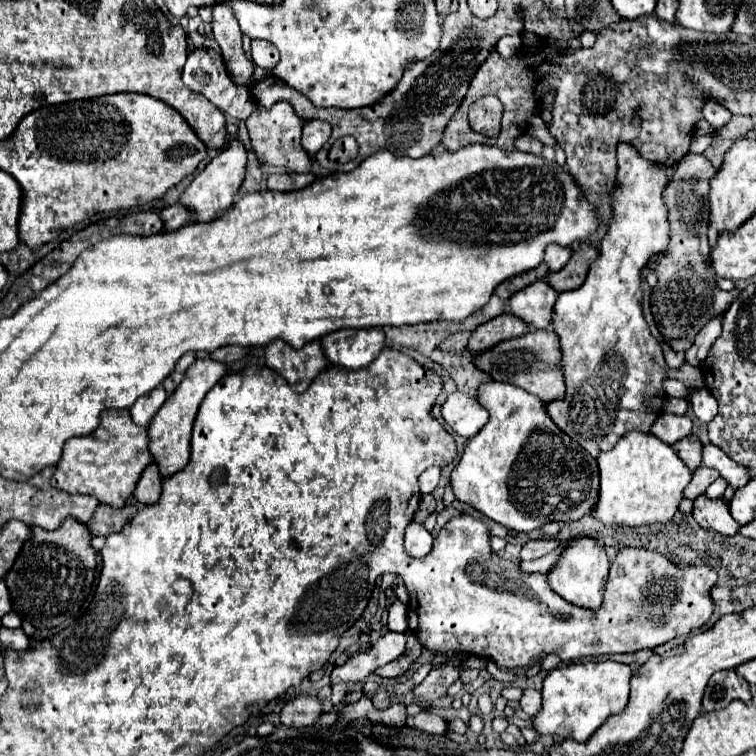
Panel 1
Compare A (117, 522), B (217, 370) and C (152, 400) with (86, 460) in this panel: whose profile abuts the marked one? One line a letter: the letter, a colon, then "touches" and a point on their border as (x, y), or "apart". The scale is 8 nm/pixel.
A: touches (112, 506)
B: touches (148, 445)
C: touches (133, 420)

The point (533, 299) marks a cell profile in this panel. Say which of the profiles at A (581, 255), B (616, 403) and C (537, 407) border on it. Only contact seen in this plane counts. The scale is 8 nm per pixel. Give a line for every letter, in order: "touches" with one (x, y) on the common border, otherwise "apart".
A: touches (551, 286)
B: touches (553, 310)
C: apart

